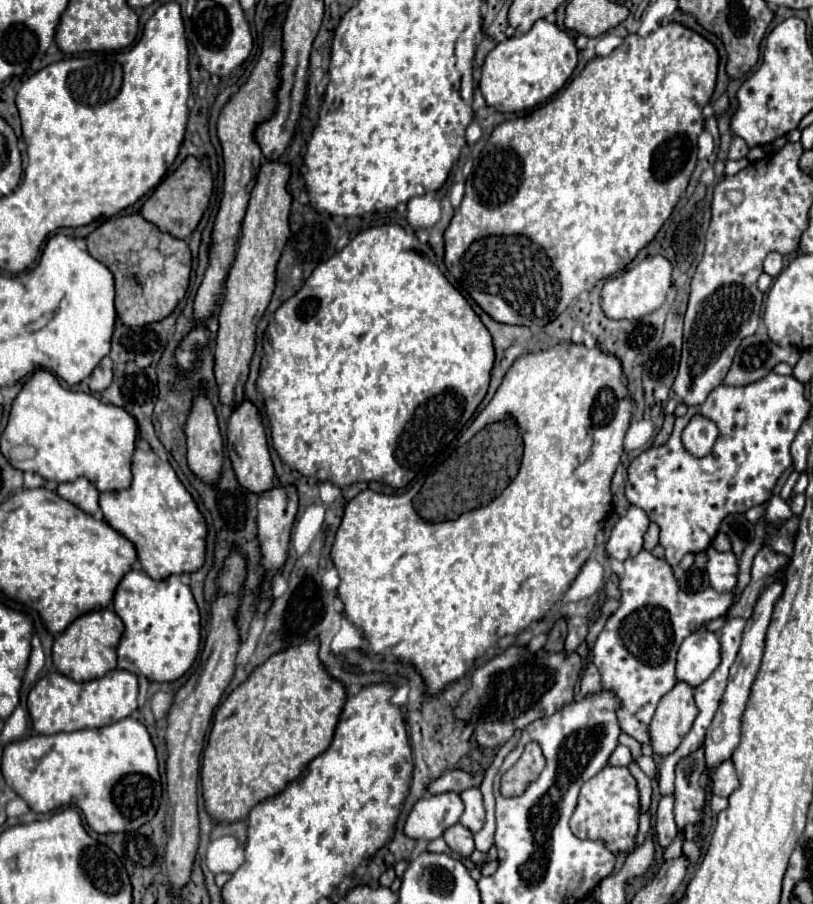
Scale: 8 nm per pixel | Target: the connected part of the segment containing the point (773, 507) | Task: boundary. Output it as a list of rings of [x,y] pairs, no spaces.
[[[774,495],[770,501],[768,501],[768,521],[774,523],[774,525],[780,525],[782,521],[790,519],[792,517],[792,511],[790,511],[790,505],[780,497],[780,495]]]

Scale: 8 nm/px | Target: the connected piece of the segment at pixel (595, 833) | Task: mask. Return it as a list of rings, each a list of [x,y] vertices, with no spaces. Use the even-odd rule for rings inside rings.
[[[606,767],[604,771],[600,771],[596,777],[592,777],[590,781],[586,781],[582,785],[578,805],[570,819],[572,833],[580,839],[602,839],[608,843],[610,851],[614,851],[614,853],[634,851],[634,835],[638,831],[638,795],[640,793],[638,793],[636,779],[630,775],[630,771],[626,767]]]

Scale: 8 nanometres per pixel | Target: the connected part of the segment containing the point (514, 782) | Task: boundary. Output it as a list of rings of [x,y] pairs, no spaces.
[[[528,743],[522,757],[512,765],[512,769],[508,769],[504,773],[502,779],[502,795],[504,797],[516,797],[522,795],[524,789],[530,785],[530,781],[534,781],[538,777],[538,773],[544,767],[544,757],[542,757],[542,749],[538,743]]]

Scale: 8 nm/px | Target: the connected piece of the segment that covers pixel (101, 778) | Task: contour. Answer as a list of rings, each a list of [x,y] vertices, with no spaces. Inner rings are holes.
[[[124,717],[100,729],[30,735],[26,739],[12,741],[2,753],[2,775],[6,785],[14,789],[30,809],[38,813],[50,813],[66,805],[76,805],[84,813],[88,827],[96,833],[120,833],[142,827],[154,817],[162,797],[156,751],[146,727],[136,717]]]

